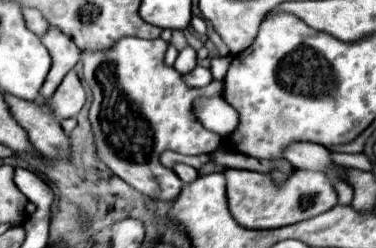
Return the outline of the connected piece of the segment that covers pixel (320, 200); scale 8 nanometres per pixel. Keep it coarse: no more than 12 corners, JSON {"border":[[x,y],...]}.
{"border":[[228,168],[238,224],[290,226],[336,206],[322,172],[296,170],[284,186]]}

